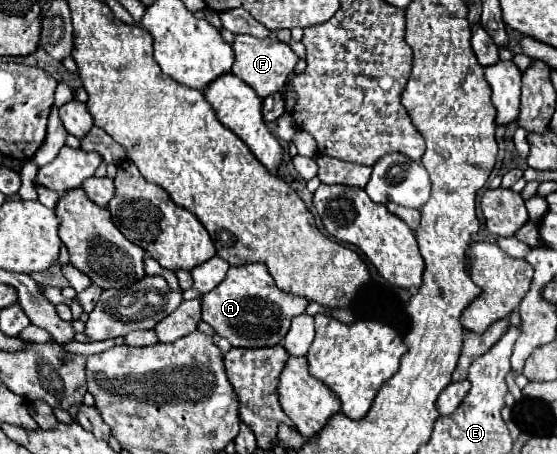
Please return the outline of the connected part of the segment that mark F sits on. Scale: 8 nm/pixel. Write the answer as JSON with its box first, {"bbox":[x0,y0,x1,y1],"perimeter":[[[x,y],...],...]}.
{"bbox":[233,34,297,98],"perimeter":[[[237,34],[233,40],[233,50],[235,50],[235,64],[233,64],[233,74],[241,78],[245,84],[249,84],[259,98],[267,98],[273,92],[279,92],[289,78],[293,76],[293,68],[297,64],[297,54],[289,48],[289,44],[279,42],[275,38],[265,38],[257,40],[247,34]]]}

